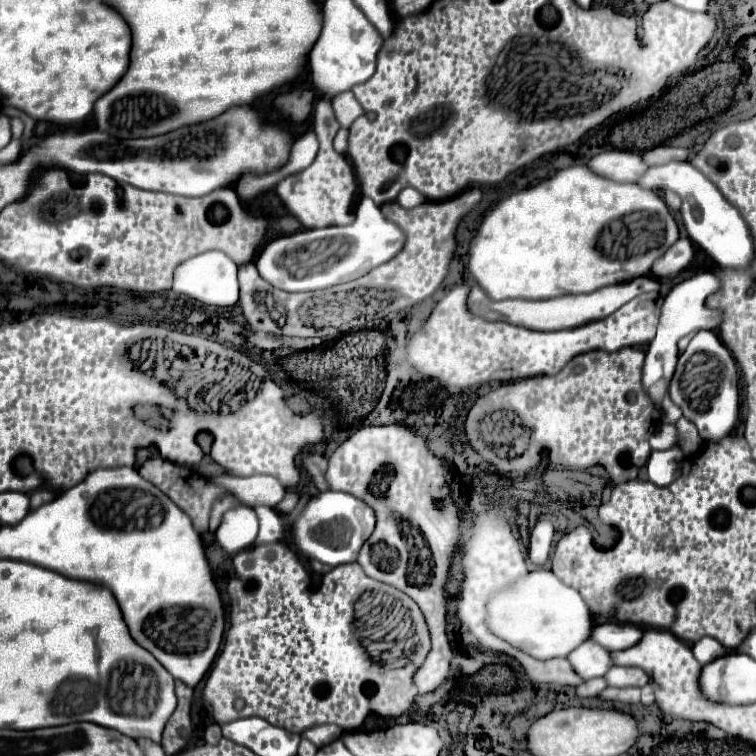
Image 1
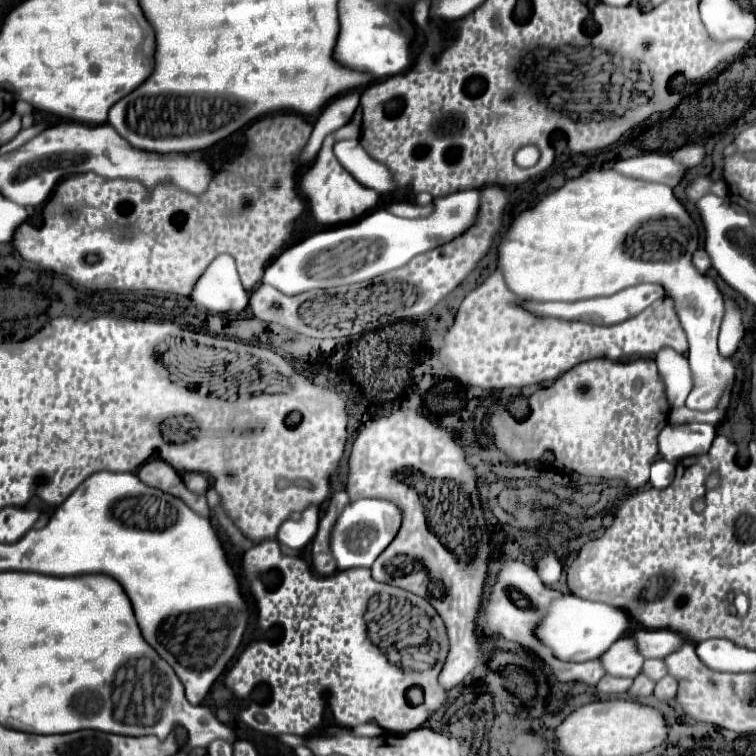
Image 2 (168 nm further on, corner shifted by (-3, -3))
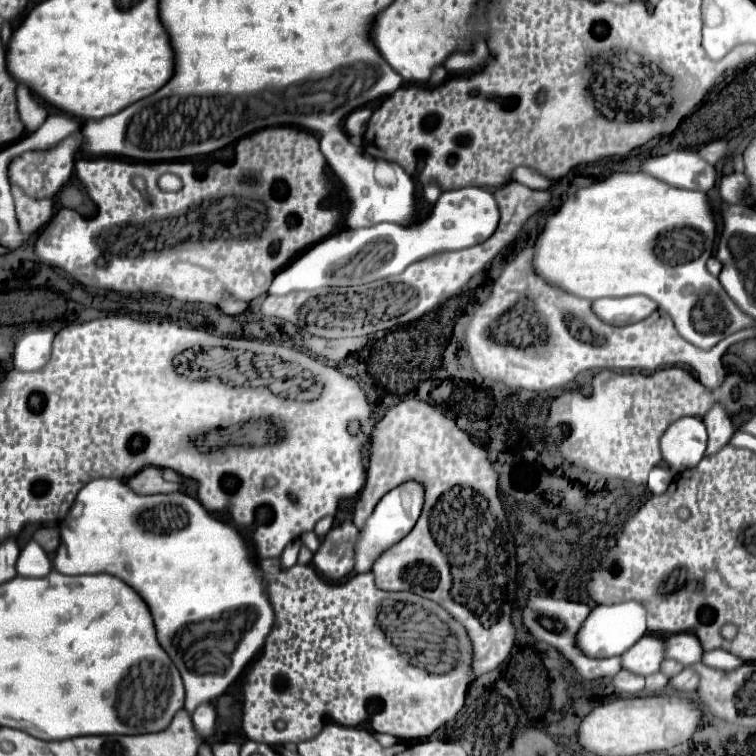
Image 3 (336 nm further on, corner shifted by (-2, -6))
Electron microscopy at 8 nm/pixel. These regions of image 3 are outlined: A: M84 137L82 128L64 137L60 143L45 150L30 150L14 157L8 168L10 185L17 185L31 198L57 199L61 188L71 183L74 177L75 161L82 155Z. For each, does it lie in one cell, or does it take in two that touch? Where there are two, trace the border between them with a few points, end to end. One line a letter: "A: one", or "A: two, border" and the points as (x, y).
A: one

